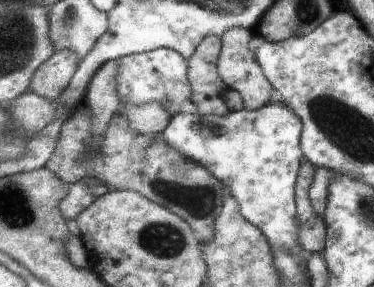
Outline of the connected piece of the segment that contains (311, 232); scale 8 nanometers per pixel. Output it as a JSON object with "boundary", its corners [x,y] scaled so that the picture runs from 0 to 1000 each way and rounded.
{"boundary":[[[810,557],[802,617],[791,645],[794,763],[802,767],[802,836],[807,871],[824,892],[864,878],[872,857],[872,774],[856,760],[829,704],[826,659],[842,582],[834,564]]]}

